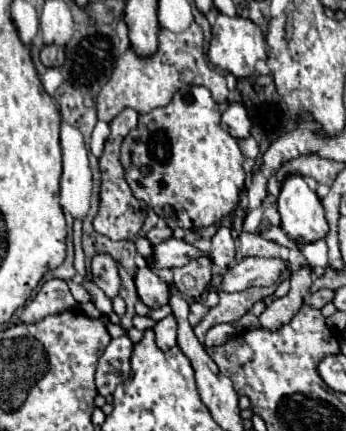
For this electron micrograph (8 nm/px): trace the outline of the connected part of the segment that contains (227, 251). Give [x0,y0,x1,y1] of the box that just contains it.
[210,224,236,270]

